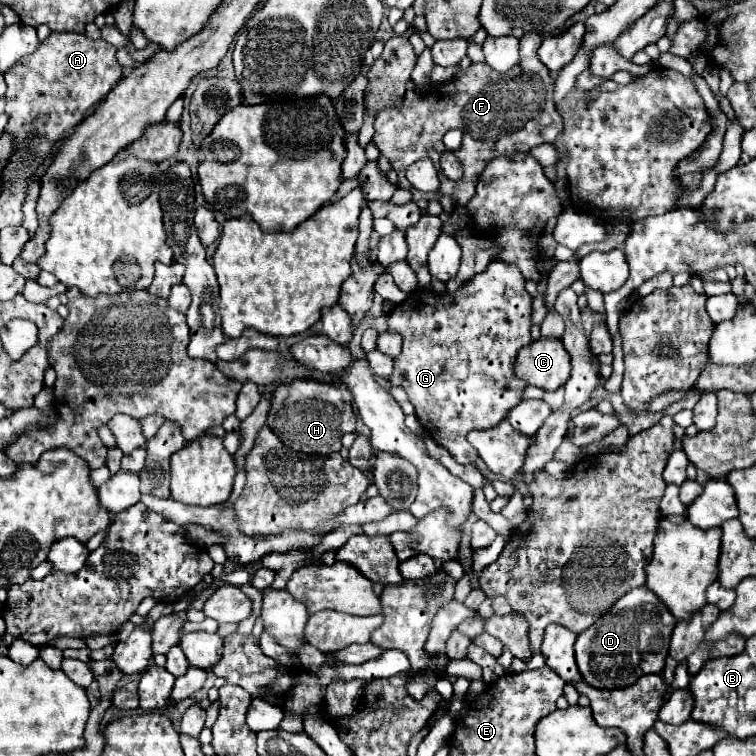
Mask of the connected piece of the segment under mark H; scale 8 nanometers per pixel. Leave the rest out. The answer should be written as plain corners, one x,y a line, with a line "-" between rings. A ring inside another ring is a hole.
299,379
293,383
281,383
275,387
271,397
271,409
267,415
267,425
279,439
307,455
329,455
341,449
341,437
355,431
355,413
351,405
351,393
343,385
315,383
311,379

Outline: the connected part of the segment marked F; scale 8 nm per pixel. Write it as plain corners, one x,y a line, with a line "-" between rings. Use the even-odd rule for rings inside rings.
537,33
521,37
521,59
519,67
513,67
507,75
491,73
485,63
473,63
465,73
443,87
431,87
423,95
407,91
403,99
403,111
381,111
375,119
373,143
383,157
387,157
393,169
399,173
399,187
411,191
413,201
435,199
449,195
453,203
465,205
475,195
475,179
483,165
499,155
513,151
529,151
541,143
553,143
563,131
563,117
559,117
553,103
553,79
537,57
541,37
-
449,129
463,131
463,143
457,149
457,159
463,163
463,179
455,185
441,175
441,185
433,193
417,191
405,177
405,169
429,157
439,169
439,157
445,151
443,135

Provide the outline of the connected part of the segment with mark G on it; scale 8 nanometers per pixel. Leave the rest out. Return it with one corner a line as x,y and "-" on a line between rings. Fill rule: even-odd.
491,261
483,273
467,281
467,287
463,287
459,295
437,295
417,289
387,315
389,331
403,337
403,351
395,359
395,367
389,379
393,385
399,385
407,391
409,401
415,407
415,415
425,427
427,435
445,447
457,463
467,465
477,459
477,451
465,439
469,431
499,425
507,411
523,399
523,389
527,383
515,377
513,363
517,351
531,343
529,313
531,295
525,291
523,275
519,275
515,267
507,267
507,263

